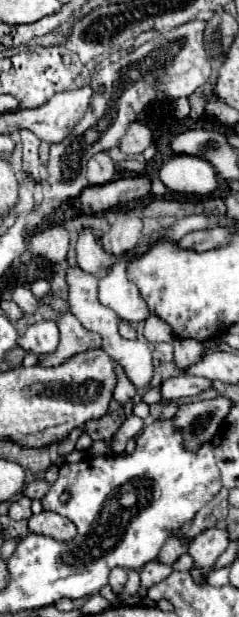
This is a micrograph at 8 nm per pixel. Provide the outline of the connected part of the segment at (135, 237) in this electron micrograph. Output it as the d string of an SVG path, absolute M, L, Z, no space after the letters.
M117 213L111 223L111 229L101 237L103 249L113 255L123 255L131 251L143 237L141 227L143 227L141 217L129 217L125 213Z

